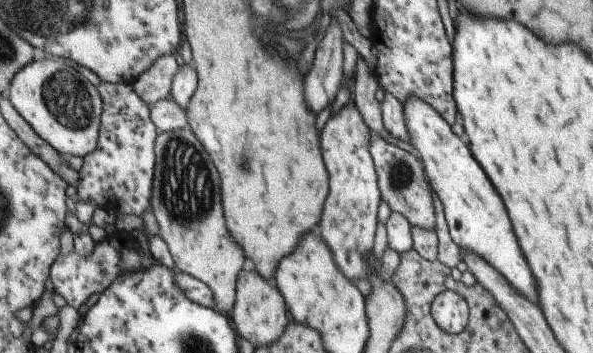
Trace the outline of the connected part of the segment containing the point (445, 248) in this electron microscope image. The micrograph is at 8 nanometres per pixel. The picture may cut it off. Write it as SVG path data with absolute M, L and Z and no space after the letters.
M430 189L430 195L432 195L432 207L434 207L434 215L436 215L436 221L434 223L434 231L437 237L437 260L452 269L460 261L459 247L452 241L450 234L448 233L442 205L440 205L440 199L436 197L436 193Z

